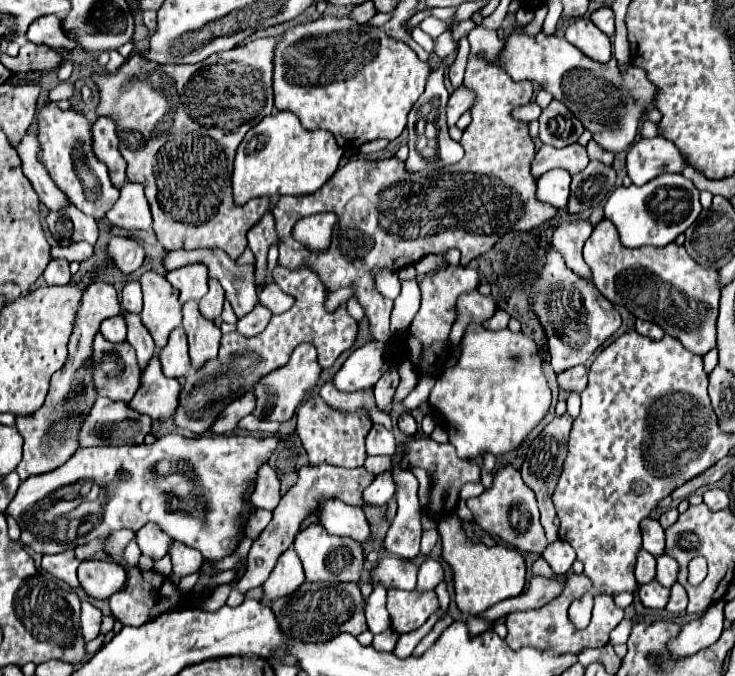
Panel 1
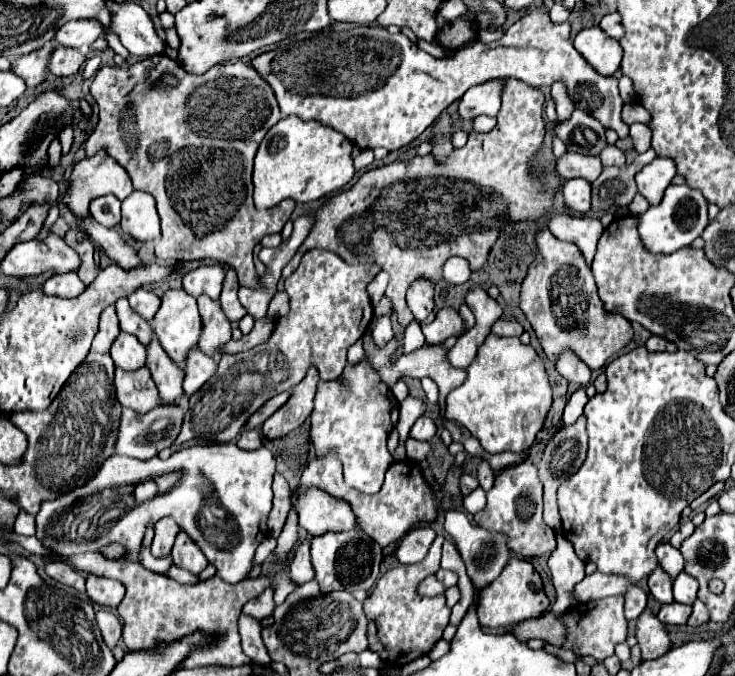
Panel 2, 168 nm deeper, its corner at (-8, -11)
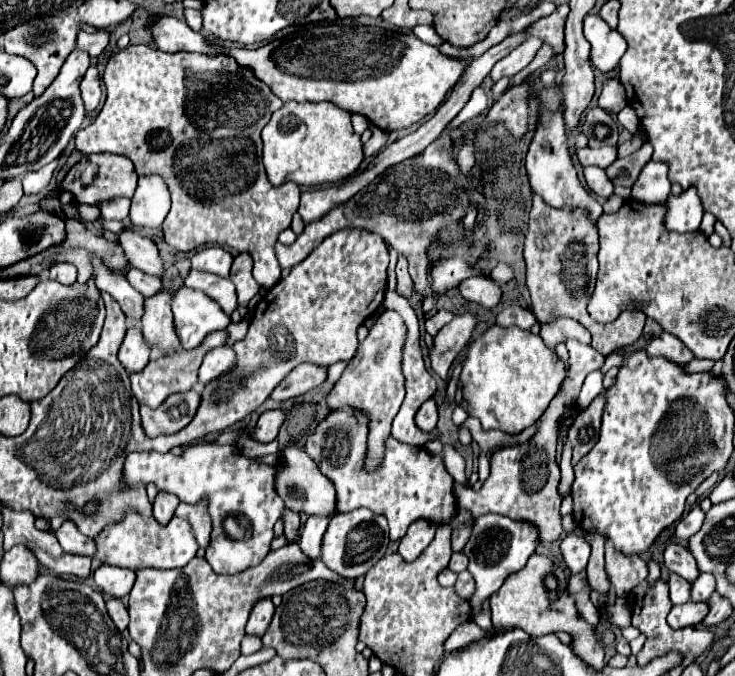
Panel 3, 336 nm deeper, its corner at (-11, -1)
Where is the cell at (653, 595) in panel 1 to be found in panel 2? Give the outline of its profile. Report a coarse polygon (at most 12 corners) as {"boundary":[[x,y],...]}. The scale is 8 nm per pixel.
{"boundary":[[662,605],[658,617],[666,625],[686,625],[692,605]]}

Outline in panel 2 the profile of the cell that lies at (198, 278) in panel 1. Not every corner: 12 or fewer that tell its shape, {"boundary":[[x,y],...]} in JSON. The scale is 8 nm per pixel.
{"boundary":[[200,265],[184,275],[192,297],[220,297],[224,265]]}

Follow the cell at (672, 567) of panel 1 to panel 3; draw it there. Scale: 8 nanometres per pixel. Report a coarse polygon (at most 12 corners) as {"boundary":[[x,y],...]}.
{"boundary":[[699,573],[691,583],[691,601],[707,601],[715,591],[715,577]]}

